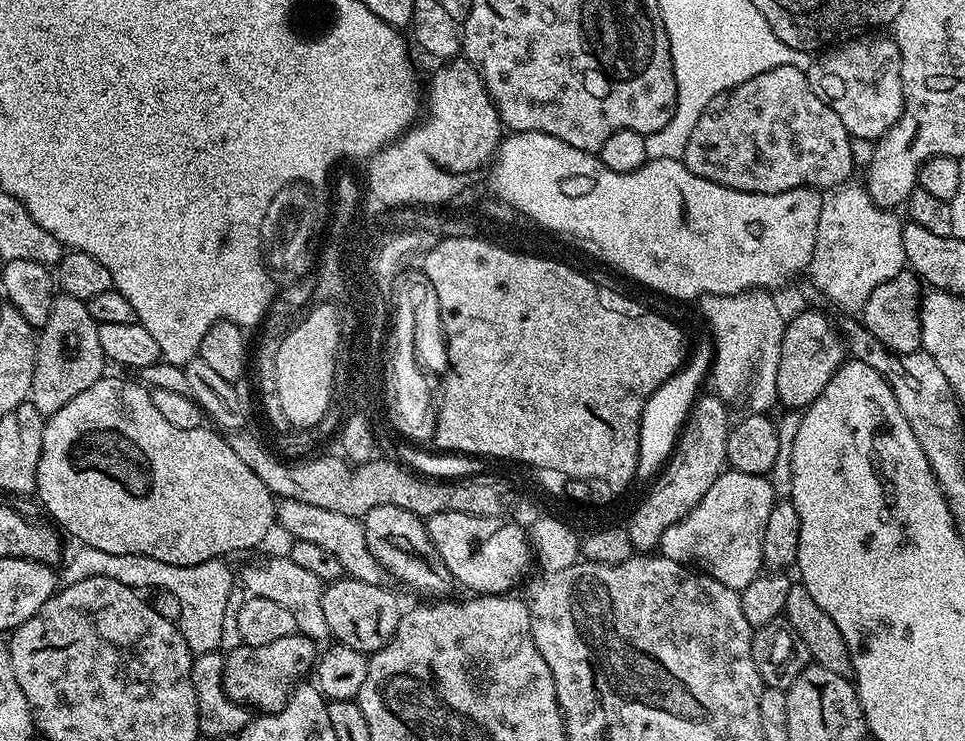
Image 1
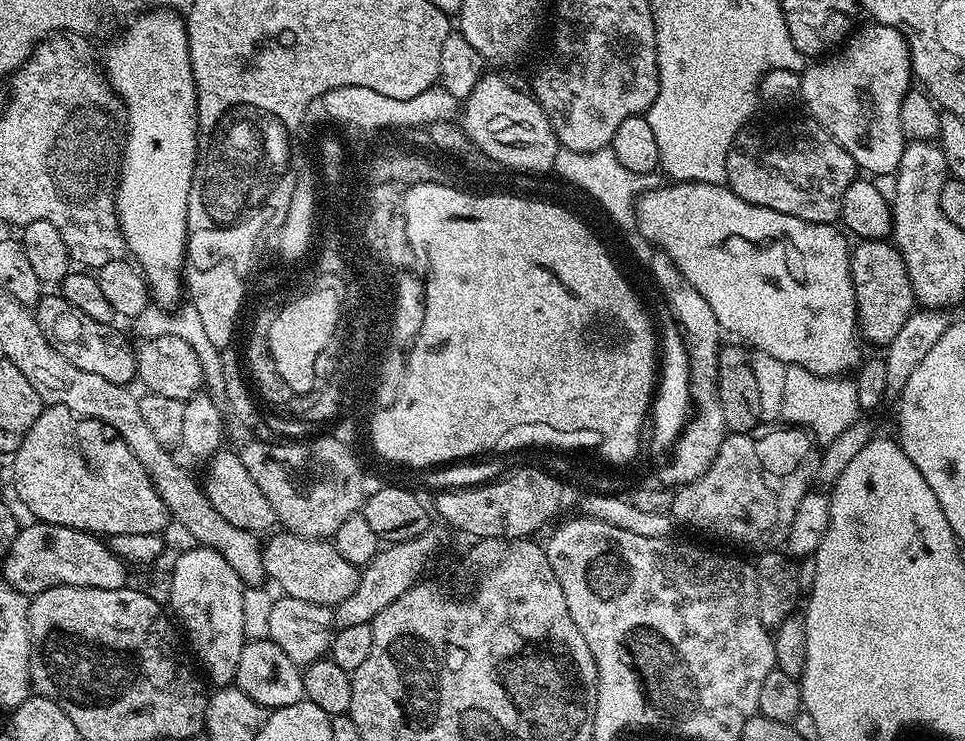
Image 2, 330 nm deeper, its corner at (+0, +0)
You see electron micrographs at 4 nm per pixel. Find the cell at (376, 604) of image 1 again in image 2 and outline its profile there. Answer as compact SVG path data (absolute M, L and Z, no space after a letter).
M280 530L272 535L262 544L264 574L269 581L272 579L281 588L279 591L283 595L302 598L302 602L334 606L342 602L342 598L350 598L350 594L354 594L354 586L358 586L360 568L346 562L346 558L338 554L335 543L306 538L287 530Z

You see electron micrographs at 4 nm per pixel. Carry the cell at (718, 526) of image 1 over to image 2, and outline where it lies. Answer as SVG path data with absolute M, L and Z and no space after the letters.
M780 426L777 432L768 432L765 436L725 436L710 470L706 470L702 478L675 489L670 509L675 523L709 532L720 540L741 544L744 548L779 549L788 539L788 531L802 498L810 491L808 483L817 479L821 453L812 445L811 439L813 437L805 429L795 426Z

